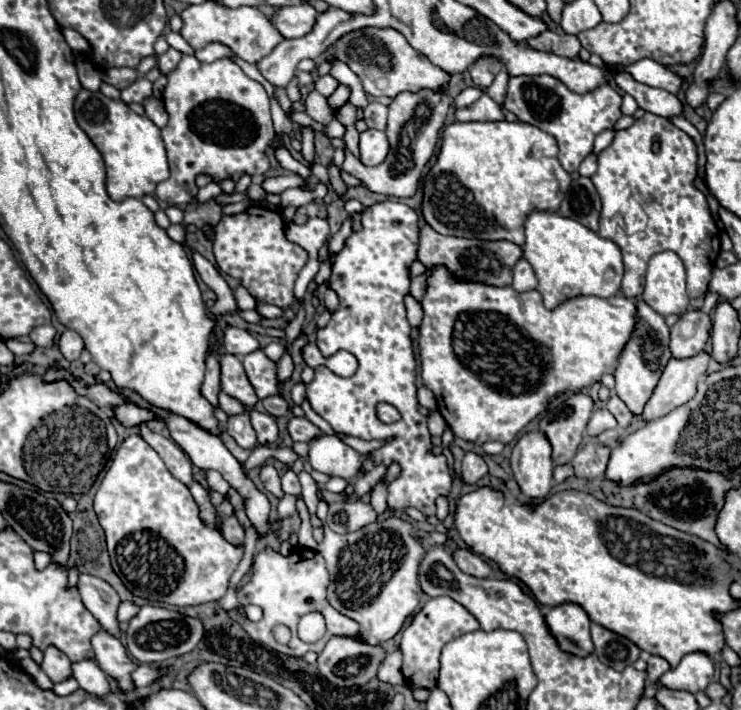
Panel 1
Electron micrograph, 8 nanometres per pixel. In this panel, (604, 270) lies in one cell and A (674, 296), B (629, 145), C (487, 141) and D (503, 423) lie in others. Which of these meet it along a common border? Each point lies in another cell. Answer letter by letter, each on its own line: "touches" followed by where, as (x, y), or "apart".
A: apart
B: touches (620, 254)
C: touches (527, 218)
D: touches (571, 298)

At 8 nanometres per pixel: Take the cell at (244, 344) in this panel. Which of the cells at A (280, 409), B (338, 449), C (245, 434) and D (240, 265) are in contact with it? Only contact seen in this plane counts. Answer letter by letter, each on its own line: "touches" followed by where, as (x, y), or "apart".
A: apart
B: apart
C: apart
D: apart

